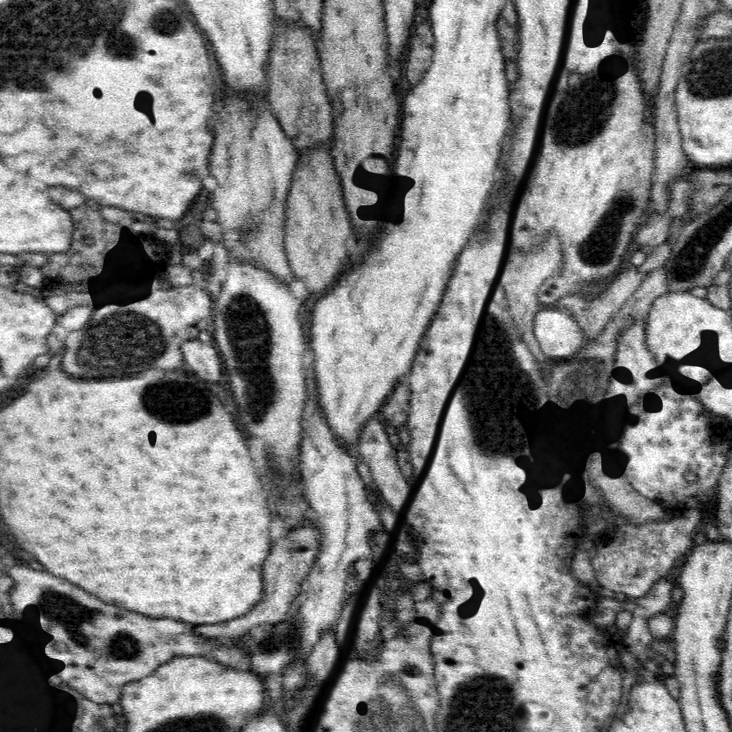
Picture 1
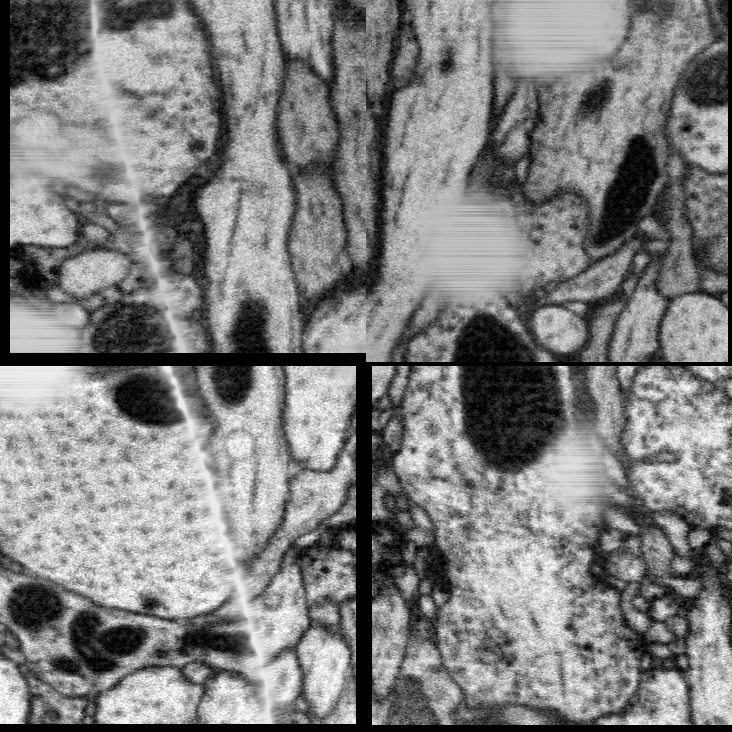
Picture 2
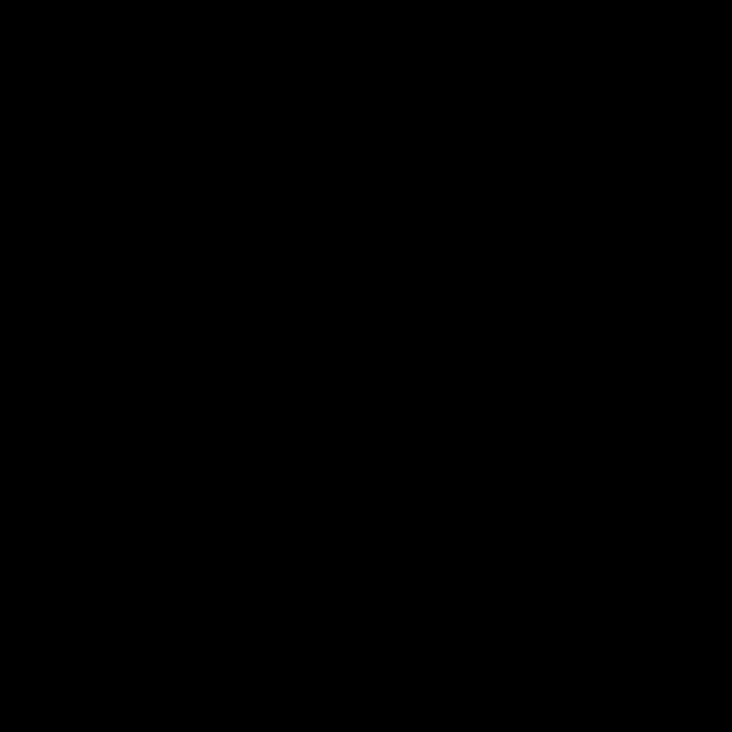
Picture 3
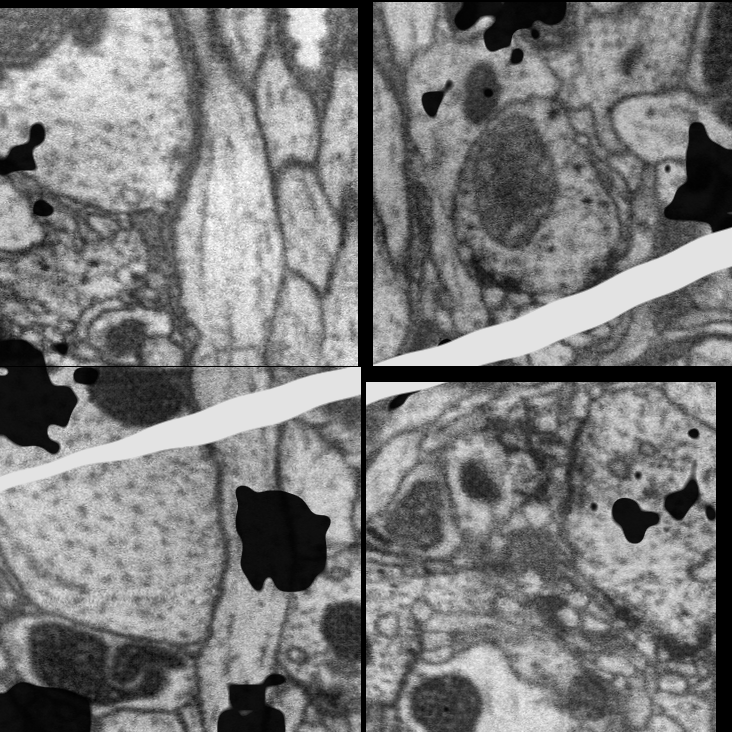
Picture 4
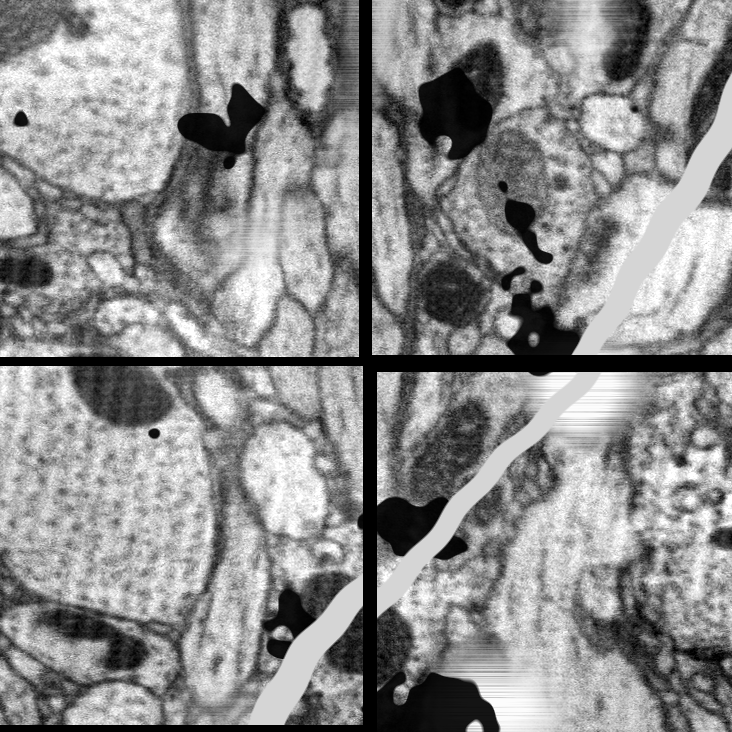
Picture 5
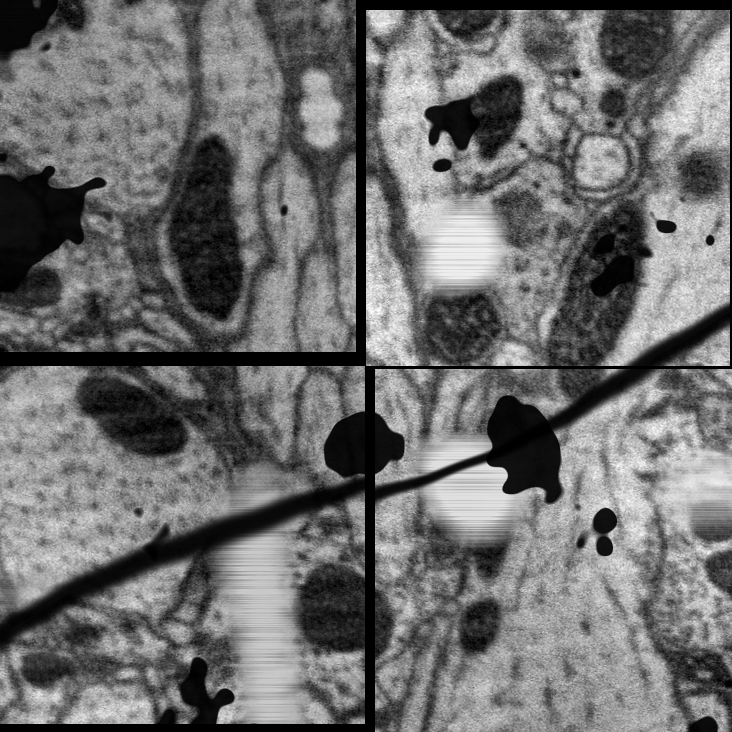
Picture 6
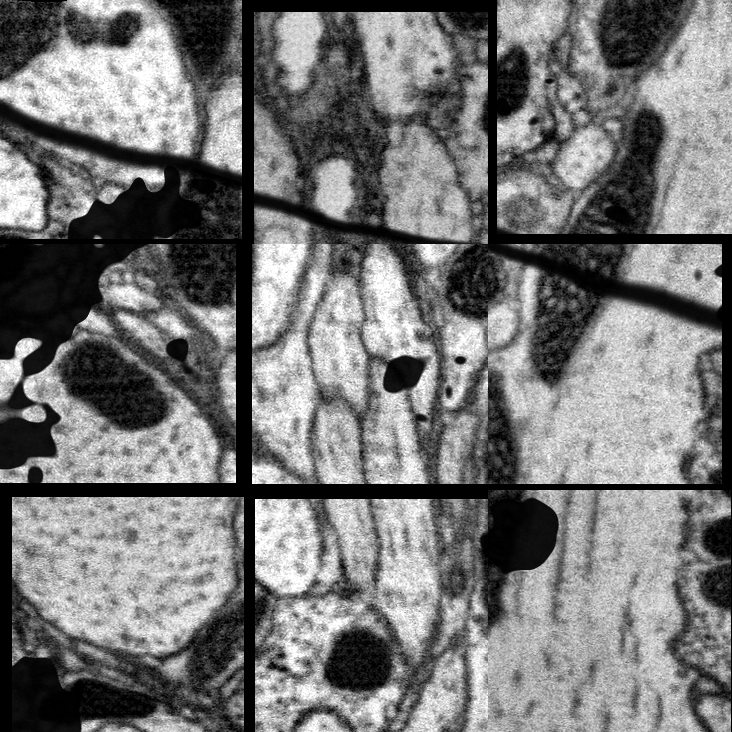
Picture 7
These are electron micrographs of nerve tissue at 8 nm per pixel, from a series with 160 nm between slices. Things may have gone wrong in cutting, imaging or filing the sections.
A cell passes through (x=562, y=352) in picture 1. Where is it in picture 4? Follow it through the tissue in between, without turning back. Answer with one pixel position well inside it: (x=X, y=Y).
(x=548, y=356)

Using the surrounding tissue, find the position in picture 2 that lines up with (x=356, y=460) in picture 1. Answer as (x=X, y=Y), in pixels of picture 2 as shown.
(x=330, y=440)

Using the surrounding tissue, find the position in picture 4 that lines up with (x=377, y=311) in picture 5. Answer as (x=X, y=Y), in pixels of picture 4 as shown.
(x=385, y=321)

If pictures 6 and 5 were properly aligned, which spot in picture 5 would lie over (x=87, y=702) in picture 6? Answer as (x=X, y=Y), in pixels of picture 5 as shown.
(x=82, y=714)

